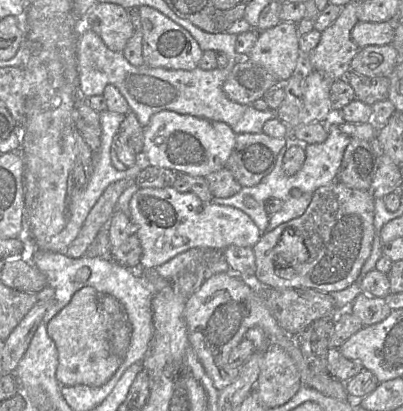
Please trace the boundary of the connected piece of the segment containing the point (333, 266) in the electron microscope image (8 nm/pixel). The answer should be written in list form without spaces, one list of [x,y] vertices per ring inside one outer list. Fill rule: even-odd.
[[[337,181],[318,188],[300,217],[262,233],[259,241],[252,247],[256,265],[253,283],[275,289],[314,289],[326,293],[341,291],[352,285],[371,253],[375,232],[374,200],[369,191],[349,188]],[[288,227],[293,228],[296,234],[303,238],[308,260],[296,264],[295,270],[287,267],[276,273],[276,260],[279,257],[274,254],[274,247]],[[312,234],[320,236],[321,247],[315,247],[311,243]]]

